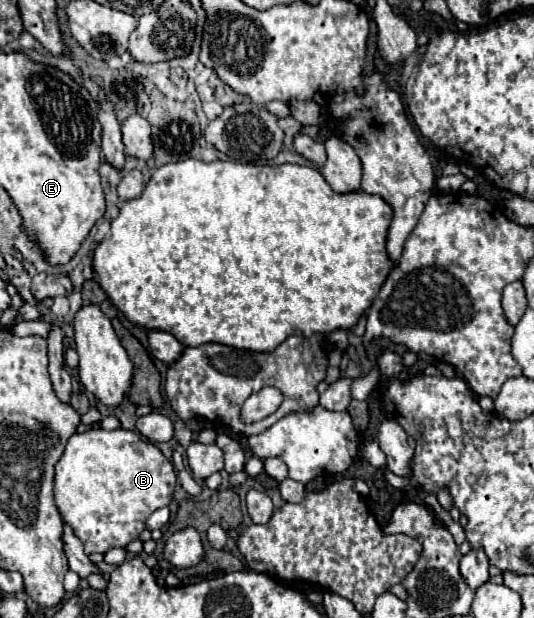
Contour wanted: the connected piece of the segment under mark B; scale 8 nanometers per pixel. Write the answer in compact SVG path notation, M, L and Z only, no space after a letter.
M95 428L95 430L87 430L83 434L73 434L69 438L69 444L61 456L61 460L55 464L55 506L61 514L61 518L73 528L75 536L85 544L85 554L93 554L93 552L101 552L105 554L107 550L115 548L115 546L127 546L131 540L137 540L139 534L145 530L145 520L159 508L163 506L169 506L171 498L173 498L173 488L175 488L175 482L177 482L177 476L175 476L175 470L171 466L171 462L161 454L161 450L151 444L149 440L145 440L143 436L131 432L131 430L123 430L123 428L117 428L117 430L103 430L103 428Z

